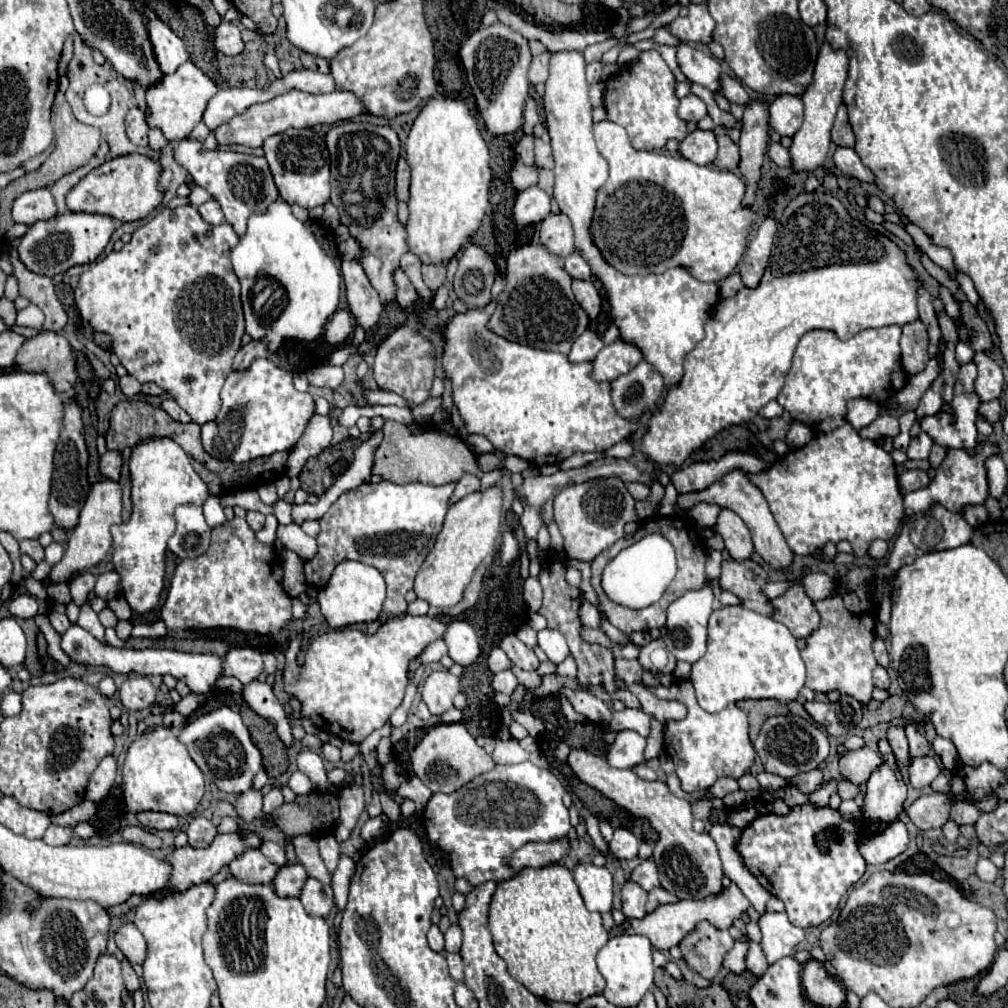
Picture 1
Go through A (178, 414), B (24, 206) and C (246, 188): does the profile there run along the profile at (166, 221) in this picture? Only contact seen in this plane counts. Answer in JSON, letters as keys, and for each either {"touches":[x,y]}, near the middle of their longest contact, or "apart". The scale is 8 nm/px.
{"A":{"touches":[181,407]},"B":"apart","C":{"touches":[233,228]}}

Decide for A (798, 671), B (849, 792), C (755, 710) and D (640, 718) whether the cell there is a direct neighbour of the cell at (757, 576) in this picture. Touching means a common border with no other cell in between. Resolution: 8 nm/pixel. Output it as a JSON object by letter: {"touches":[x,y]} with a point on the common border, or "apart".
{"A":{"touches":[755,611]},"B":"apart","C":"apart","D":"apart"}

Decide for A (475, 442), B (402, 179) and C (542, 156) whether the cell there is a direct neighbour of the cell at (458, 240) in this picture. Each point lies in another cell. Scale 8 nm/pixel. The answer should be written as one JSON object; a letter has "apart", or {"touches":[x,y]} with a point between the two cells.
{"A":"apart","B":{"touches":[410,175]},"C":"apart"}

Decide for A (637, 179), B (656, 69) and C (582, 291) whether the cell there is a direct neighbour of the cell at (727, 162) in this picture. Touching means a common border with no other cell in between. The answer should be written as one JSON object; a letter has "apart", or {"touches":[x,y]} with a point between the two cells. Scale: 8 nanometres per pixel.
{"A":{"touches":[722,168]},"B":"apart","C":"apart"}

